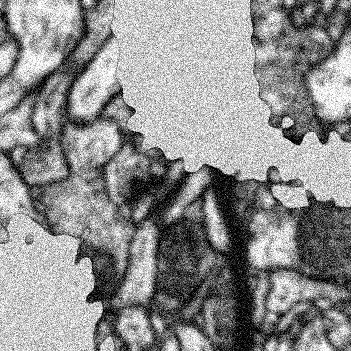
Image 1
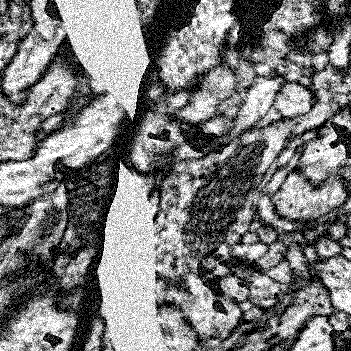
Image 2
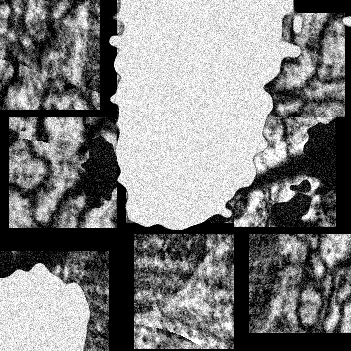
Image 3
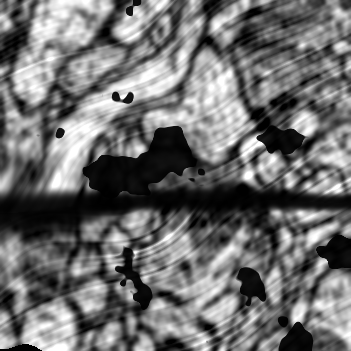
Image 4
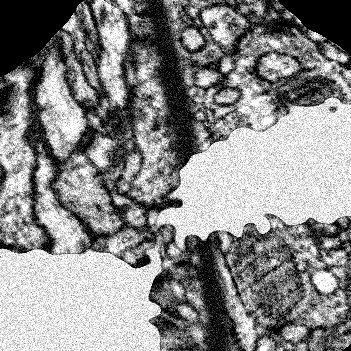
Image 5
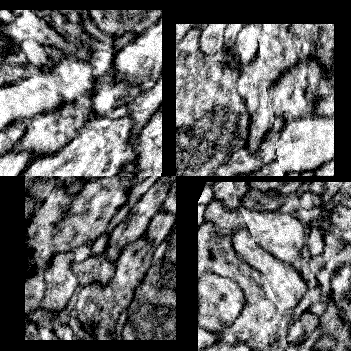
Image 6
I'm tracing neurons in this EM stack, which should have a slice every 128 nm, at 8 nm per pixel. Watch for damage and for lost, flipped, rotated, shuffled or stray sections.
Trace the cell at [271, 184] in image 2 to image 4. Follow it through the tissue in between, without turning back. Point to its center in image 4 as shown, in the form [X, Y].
[292, 178]

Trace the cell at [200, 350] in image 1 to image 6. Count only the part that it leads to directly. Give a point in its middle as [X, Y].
[60, 281]

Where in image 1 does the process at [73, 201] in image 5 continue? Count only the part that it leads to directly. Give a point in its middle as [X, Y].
[92, 240]

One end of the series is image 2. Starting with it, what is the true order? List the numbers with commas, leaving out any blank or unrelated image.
2, 4, 6, 5, 3, 1

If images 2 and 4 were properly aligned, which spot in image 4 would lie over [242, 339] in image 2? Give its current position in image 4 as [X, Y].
[233, 344]

